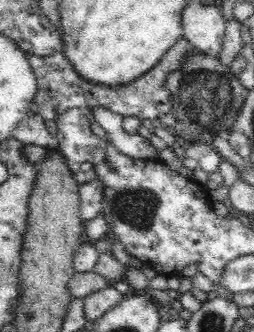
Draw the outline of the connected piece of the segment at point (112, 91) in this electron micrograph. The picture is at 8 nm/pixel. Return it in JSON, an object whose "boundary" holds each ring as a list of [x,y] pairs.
{"boundary":[[[182,37],[171,48],[168,48],[155,67],[122,85],[100,85],[88,81],[72,68],[72,63],[68,62],[63,51],[54,52],[46,57],[28,55],[38,84],[31,111],[46,120],[55,121],[56,118],[72,108],[106,105],[108,109],[123,117],[134,116],[139,120],[156,119],[164,113],[169,113],[172,109],[171,97],[168,96],[168,90],[164,88],[164,77],[177,69],[181,62],[184,62],[184,55],[195,50],[195,47]]]}

